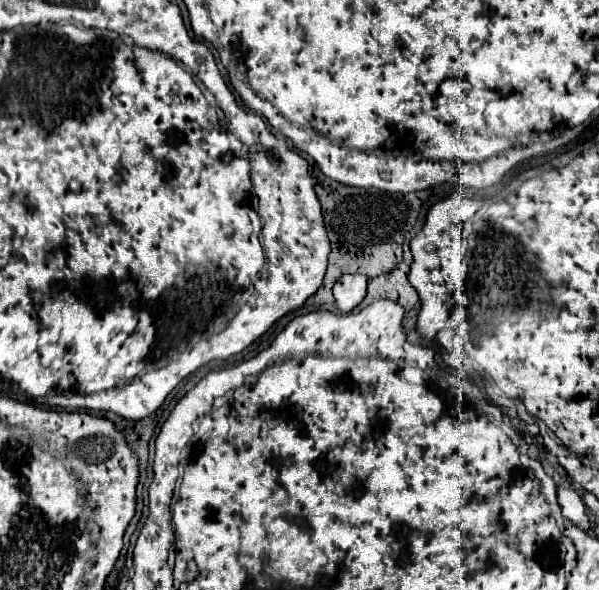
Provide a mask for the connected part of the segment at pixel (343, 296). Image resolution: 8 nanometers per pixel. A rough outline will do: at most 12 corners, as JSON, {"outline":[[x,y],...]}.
{"outline":[[343,274],[333,286],[335,304],[351,312],[367,292],[367,276]]}

